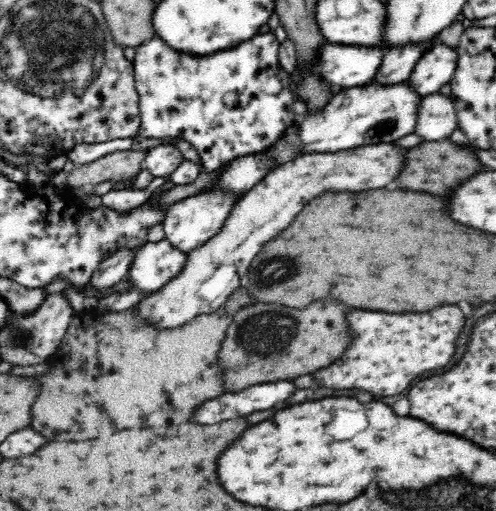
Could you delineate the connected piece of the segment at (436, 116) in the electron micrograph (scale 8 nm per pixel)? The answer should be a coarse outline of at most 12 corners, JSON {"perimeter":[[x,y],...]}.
{"perimeter":[[441,93],[420,101],[416,131],[425,141],[448,140],[457,111]]}

